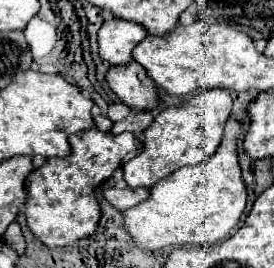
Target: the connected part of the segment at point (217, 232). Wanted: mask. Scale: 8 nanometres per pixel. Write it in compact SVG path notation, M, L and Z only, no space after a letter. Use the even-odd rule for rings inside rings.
M229 120L223 144L211 160L175 170L151 188L149 200L123 212L125 228L139 248L155 250L181 244L217 244L229 234L229 230L239 222L247 202L237 158L237 140L241 130L241 122Z

